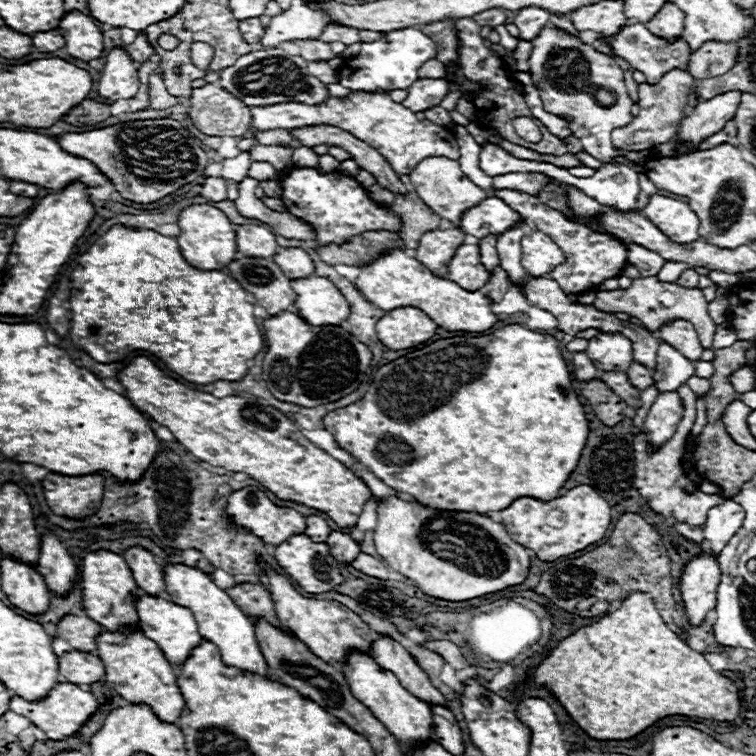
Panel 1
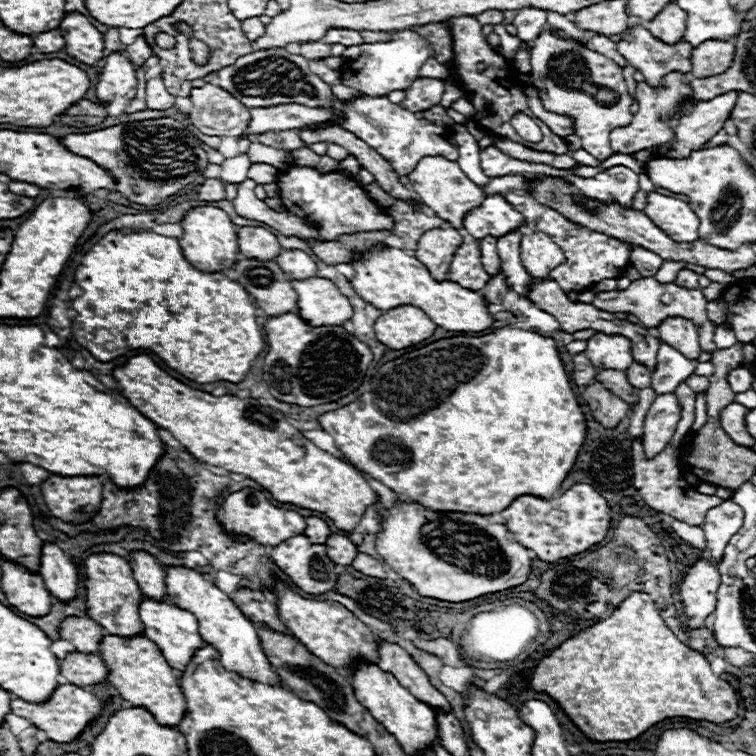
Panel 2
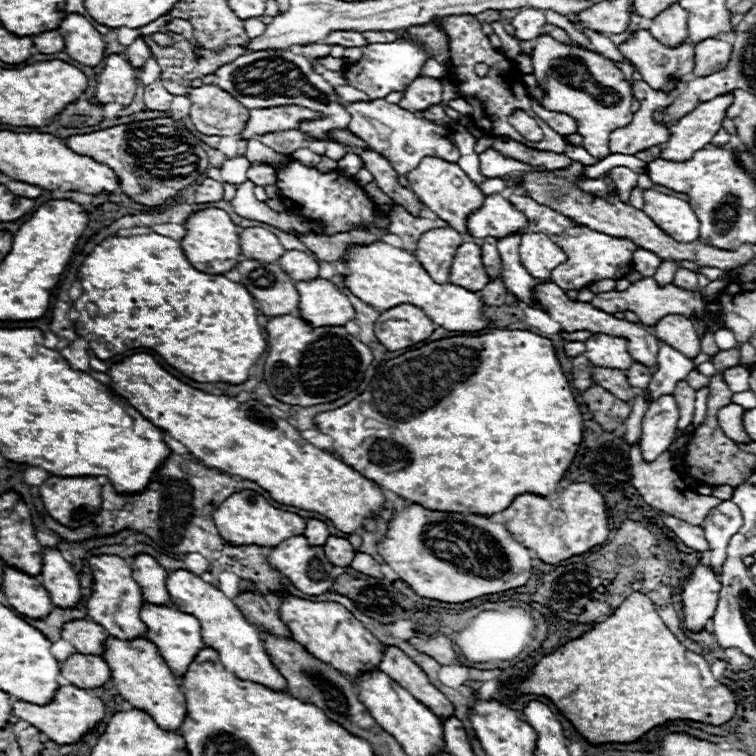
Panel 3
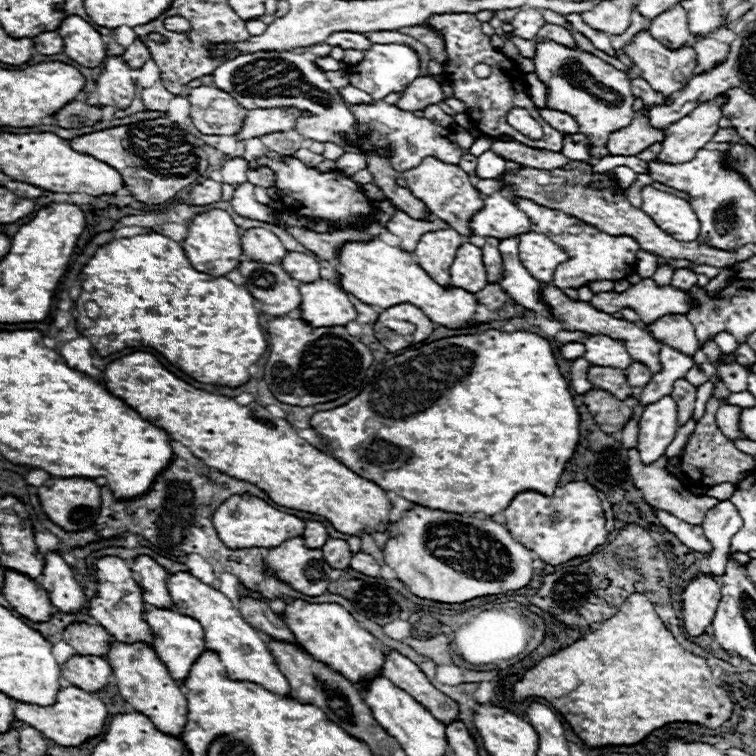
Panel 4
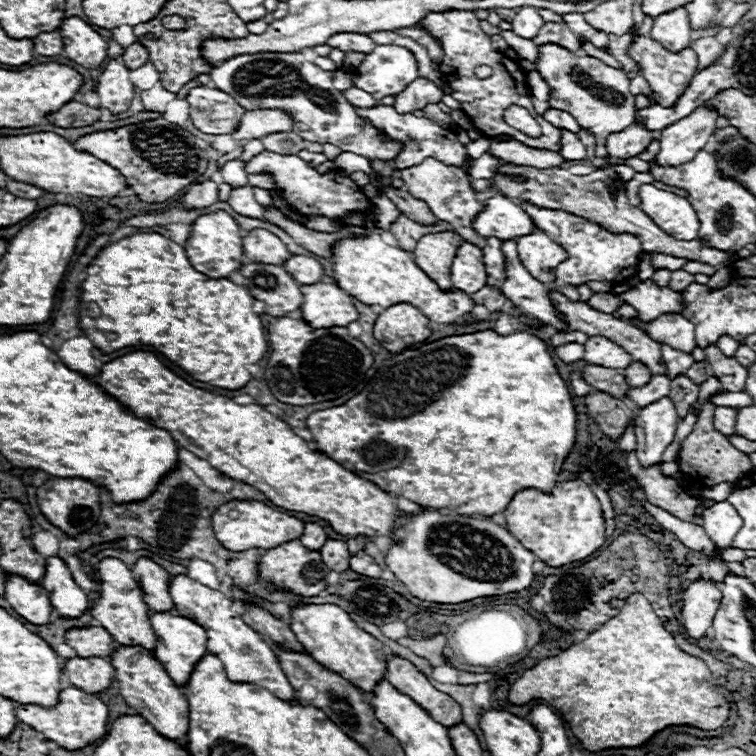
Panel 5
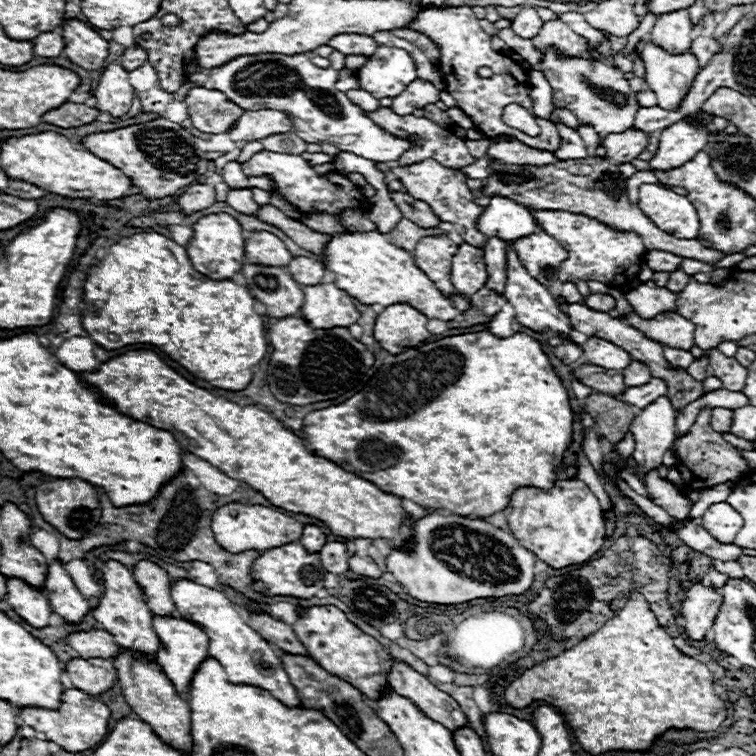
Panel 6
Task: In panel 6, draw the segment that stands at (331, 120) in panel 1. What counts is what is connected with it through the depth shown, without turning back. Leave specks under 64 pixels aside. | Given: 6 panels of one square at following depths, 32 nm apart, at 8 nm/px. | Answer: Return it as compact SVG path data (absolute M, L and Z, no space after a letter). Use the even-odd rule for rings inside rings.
M380 106L380 108L374 110L374 112L366 112L366 116L370 116L374 124L378 124L380 128L384 128L384 130L390 132L392 136L396 136L396 138L408 138L408 140L414 142L414 146L410 146L408 152L404 152L404 154L396 160L398 166L410 166L410 164L422 162L422 160L426 160L426 158L434 158L434 160L438 160L440 164L446 164L448 168L464 168L464 166L468 166L468 164L474 162L474 158L468 154L466 144L464 144L460 138L456 138L452 132L440 128L438 124L434 124L434 122L428 120L428 118L416 118L416 116L412 116L412 114L398 116L392 108L384 108L384 106ZM246 110L234 128L228 132L234 142L262 140L272 134L284 134L292 130L292 120L278 110Z

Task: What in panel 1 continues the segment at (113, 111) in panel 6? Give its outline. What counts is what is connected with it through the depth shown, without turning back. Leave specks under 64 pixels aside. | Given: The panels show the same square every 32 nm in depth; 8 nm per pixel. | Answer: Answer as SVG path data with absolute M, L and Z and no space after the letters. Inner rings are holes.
M112 48L104 58L98 94L108 100L126 100L134 98L138 86L138 64L128 56L126 48Z

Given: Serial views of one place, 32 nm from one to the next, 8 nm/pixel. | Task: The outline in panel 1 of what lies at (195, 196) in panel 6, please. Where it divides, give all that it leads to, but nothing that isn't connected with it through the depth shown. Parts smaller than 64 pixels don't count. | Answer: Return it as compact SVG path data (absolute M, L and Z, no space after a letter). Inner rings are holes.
M210 176L202 184L202 196L208 198L208 200L212 200L212 202L222 202L222 200L228 200L226 188L228 188L228 182L224 178Z

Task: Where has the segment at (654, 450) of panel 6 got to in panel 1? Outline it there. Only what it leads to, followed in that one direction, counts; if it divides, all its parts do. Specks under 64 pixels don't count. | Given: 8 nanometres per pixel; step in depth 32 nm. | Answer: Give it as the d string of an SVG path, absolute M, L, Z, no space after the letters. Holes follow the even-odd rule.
M662 392L654 404L650 406L646 420L644 420L644 430L648 432L648 440L654 446L662 446L666 440L676 430L676 424L682 420L684 406L678 396L678 392Z

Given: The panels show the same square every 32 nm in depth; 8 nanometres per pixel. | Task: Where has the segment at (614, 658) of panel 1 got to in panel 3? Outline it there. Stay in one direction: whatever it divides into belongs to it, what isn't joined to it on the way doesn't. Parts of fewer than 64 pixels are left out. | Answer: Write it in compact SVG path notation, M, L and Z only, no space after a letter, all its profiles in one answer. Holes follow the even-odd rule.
M632 592L608 620L542 658L520 684L518 692L550 698L590 744L634 742L650 728L676 718L720 726L736 714L734 692L712 676L704 656L686 650L678 642L658 616L654 602L642 592Z

